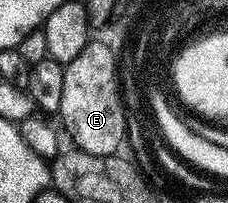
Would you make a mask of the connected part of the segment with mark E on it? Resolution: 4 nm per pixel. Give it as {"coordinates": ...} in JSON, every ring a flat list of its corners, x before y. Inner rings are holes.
{"coordinates":[[90,40,89,44,65,66,63,75,63,103,59,120,65,124,76,148,87,155,111,157,116,154,114,145,121,137,121,110,118,108,113,80,117,77,117,56,103,42]]}

